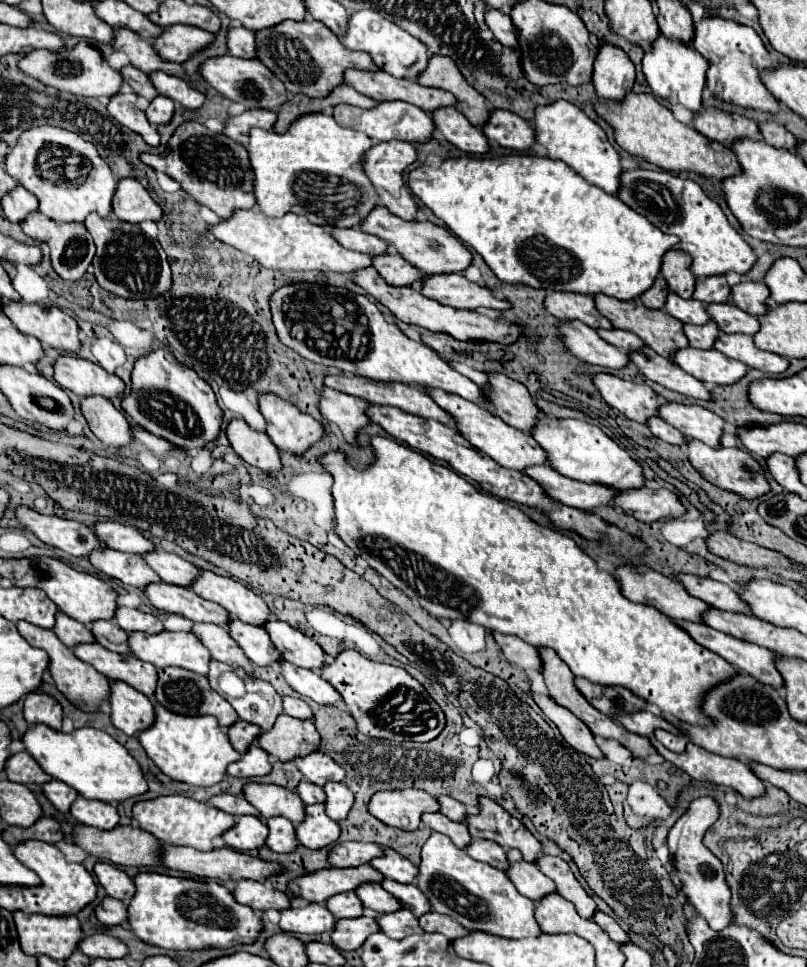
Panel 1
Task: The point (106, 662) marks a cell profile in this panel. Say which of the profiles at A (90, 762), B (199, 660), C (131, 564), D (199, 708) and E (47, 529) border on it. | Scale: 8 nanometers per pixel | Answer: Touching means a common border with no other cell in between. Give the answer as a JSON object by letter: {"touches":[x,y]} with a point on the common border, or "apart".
{"A":"apart","B":{"touches":[143,660]},"C":"apart","D":{"touches":[156,683]},"E":"apart"}

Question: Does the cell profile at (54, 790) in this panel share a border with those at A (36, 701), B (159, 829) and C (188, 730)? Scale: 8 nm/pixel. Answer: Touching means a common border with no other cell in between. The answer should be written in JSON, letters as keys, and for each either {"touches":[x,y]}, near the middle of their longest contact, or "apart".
{"A":"apart","B":"apart","C":"apart"}

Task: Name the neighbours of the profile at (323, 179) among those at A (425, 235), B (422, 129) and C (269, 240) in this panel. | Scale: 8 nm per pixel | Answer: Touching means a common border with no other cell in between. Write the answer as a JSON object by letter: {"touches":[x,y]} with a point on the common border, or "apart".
{"A":{"touches":[368,215]},"B":{"touches":[352,128]},"C":{"touches":[296,214]}}

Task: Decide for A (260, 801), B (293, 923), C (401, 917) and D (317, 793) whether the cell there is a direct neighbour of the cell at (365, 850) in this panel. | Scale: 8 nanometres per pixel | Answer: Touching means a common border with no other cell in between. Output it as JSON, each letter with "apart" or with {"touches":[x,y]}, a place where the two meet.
{"A":"apart","B":"apart","C":"apart","D":"apart"}

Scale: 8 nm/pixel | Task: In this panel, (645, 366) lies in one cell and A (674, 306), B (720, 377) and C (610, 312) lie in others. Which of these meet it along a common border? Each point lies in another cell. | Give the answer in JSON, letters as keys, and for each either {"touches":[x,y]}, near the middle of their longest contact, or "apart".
{"A":"apart","B":{"touches":[690,373]},"C":{"touches":[657,352]}}

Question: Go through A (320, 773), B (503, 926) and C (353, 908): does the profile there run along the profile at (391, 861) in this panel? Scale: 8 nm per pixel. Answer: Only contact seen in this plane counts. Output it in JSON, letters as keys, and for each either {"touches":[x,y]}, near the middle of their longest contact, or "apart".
{"A":"apart","B":{"touches":[417,874]},"C":"apart"}

